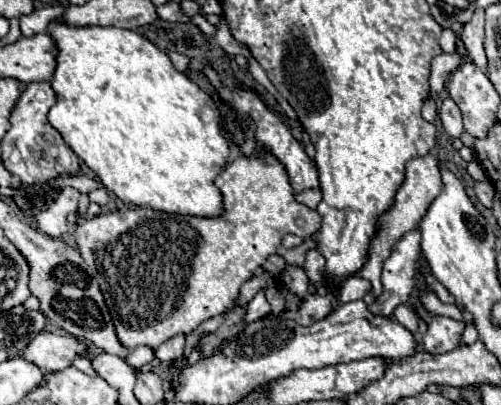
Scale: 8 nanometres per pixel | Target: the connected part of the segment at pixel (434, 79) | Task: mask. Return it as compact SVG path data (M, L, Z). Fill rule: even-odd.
M454 51L454 53L442 53L436 59L432 59L428 83L430 83L430 97L434 101L440 99L442 89L444 89L448 77L450 77L450 73L458 67L458 63L460 63L460 53L458 51Z

